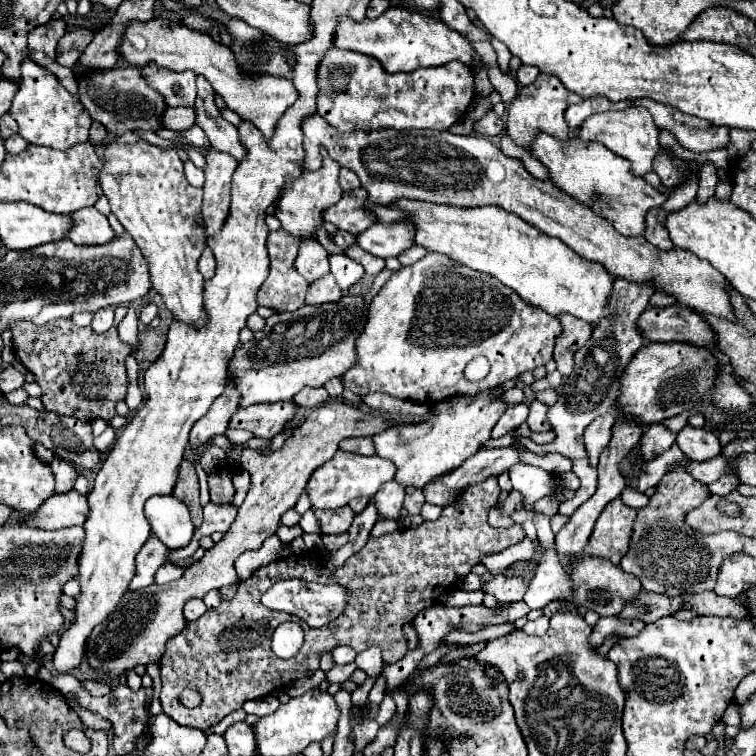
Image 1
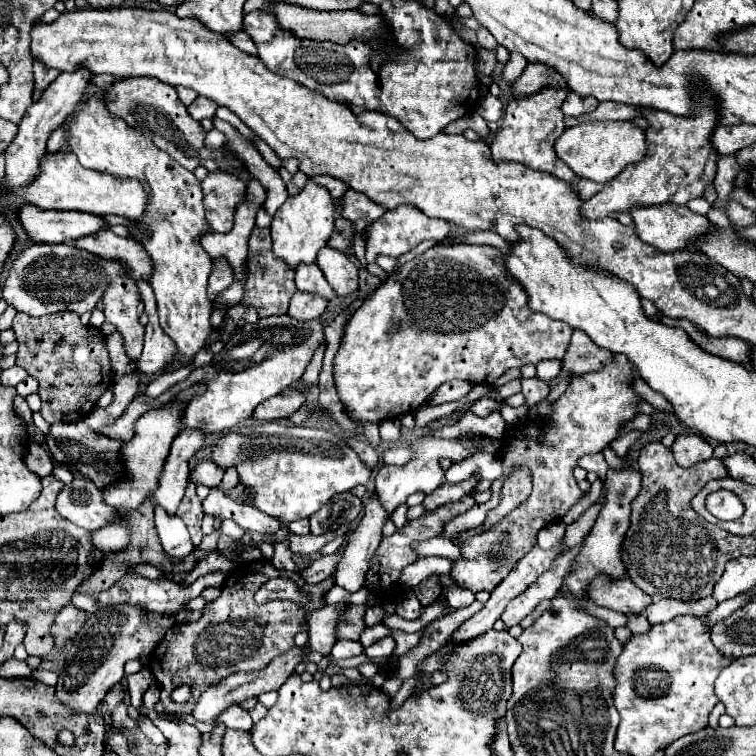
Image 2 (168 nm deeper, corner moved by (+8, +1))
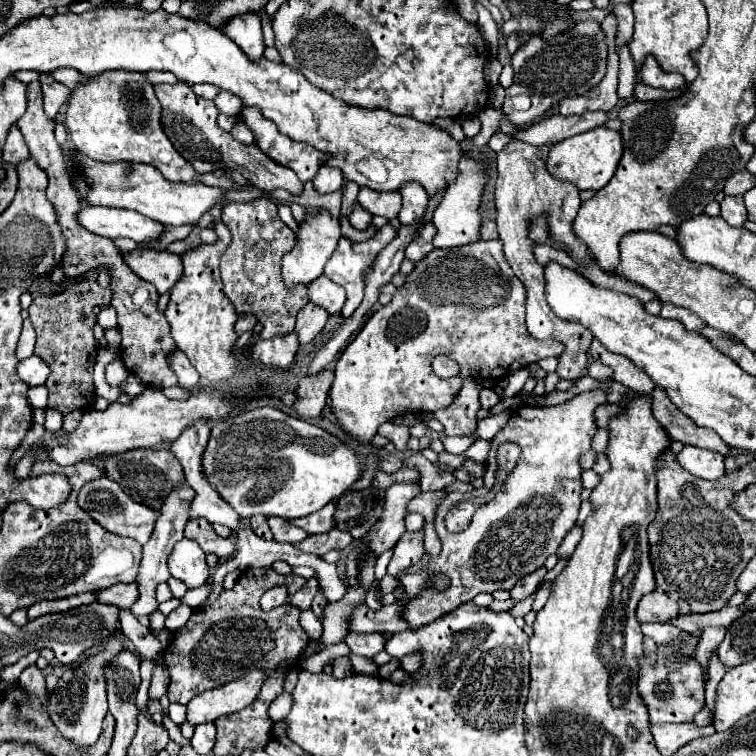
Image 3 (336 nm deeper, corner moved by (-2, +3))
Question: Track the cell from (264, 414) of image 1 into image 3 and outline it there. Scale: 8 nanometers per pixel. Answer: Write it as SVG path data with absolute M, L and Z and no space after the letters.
M323 369L315 375L301 377L297 389L295 389L295 403L293 409L301 419L313 419L317 417L329 397L329 389L333 383L333 371Z

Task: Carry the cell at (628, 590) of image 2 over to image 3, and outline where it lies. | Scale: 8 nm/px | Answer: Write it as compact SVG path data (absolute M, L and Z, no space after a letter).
M655 589L651 593L647 593L639 605L637 605L637 619L639 621L647 621L647 623L655 623L655 621L669 621L675 619L679 613L679 605L677 601L673 601L667 593Z

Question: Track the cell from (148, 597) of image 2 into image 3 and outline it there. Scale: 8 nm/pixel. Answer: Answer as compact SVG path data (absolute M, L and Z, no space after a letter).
M121 583L107 587L97 593L97 603L107 603L115 607L125 607L129 609L139 597L139 585L137 583Z

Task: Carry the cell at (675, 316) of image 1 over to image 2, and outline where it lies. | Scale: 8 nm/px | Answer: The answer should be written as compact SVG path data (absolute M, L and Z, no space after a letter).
M659 315L657 319L665 325L669 325L669 327L683 327L687 331L687 335L699 347L703 347L703 351L707 351L711 355L717 355L717 357L723 357L723 359L729 359L729 361L735 361L735 363L741 363L741 365L749 365L749 361L751 361L753 347L749 347L749 343L745 343L741 339L705 335L705 331L701 331L697 325L693 325L685 319L669 319L665 315Z

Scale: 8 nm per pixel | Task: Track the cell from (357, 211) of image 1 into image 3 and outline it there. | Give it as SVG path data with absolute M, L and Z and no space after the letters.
M361 189L357 201L367 213L385 219L395 219L401 209L401 193L375 193L371 189Z

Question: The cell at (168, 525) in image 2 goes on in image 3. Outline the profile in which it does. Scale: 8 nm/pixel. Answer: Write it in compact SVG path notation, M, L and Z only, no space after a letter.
M181 539L175 543L171 555L169 555L169 571L173 577L187 583L187 587L195 589L207 583L209 567L205 563L205 553L197 545L197 541Z

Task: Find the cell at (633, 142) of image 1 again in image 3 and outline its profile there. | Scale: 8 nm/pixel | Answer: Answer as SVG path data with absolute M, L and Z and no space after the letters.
M595 127L591 131L585 131L585 133L579 133L575 137L569 137L567 141L555 143L555 147L551 147L551 151L549 151L547 169L549 169L549 173L553 173L559 179L571 181L571 183L579 185L579 189L599 191L615 175L621 157L623 157L623 137L621 137L621 131L605 129L605 127Z

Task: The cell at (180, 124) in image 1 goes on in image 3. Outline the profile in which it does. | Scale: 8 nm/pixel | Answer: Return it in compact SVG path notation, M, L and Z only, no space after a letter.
M221 91L217 97L215 97L215 107L219 109L219 113L227 113L227 115L237 115L243 107L239 105L239 97L227 93L227 91Z

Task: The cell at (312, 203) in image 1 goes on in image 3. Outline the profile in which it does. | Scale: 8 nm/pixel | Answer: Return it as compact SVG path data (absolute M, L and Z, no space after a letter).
M319 207L315 213L305 211L305 219L299 223L295 235L297 235L297 243L289 253L283 255L283 263L281 263L281 267L283 267L281 277L287 285L287 289L291 289L293 285L299 285L299 283L307 285L323 273L327 259L331 257L331 253L337 247L337 241L341 239L341 225L339 225L337 217L333 217L327 209Z

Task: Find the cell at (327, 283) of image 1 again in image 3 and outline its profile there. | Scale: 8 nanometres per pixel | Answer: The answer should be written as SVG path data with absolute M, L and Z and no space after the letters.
M307 303L299 313L297 313L297 325L295 331L299 335L301 345L309 343L313 337L319 335L319 331L325 327L329 319L329 313L323 307L317 307L315 303Z

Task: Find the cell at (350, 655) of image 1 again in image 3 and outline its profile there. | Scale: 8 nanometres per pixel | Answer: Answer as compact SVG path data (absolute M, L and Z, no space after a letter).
M349 633L345 637L345 643L349 645L353 655L361 657L373 657L385 647L385 639L381 633Z

